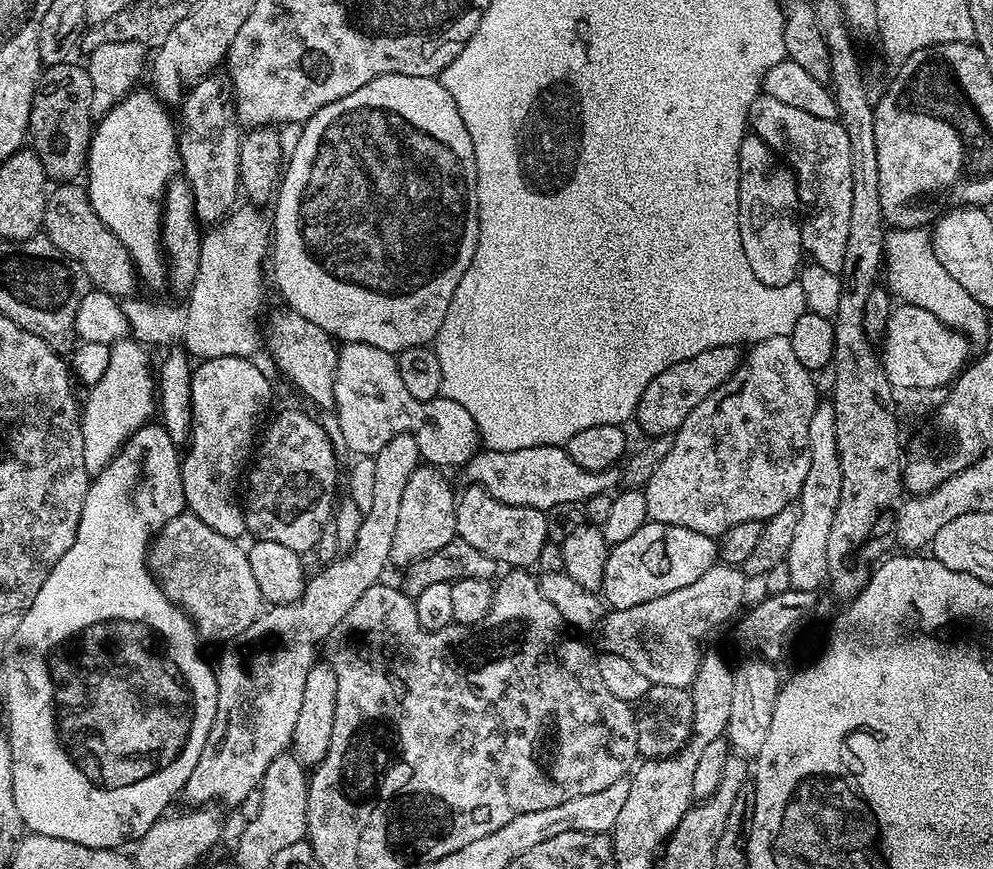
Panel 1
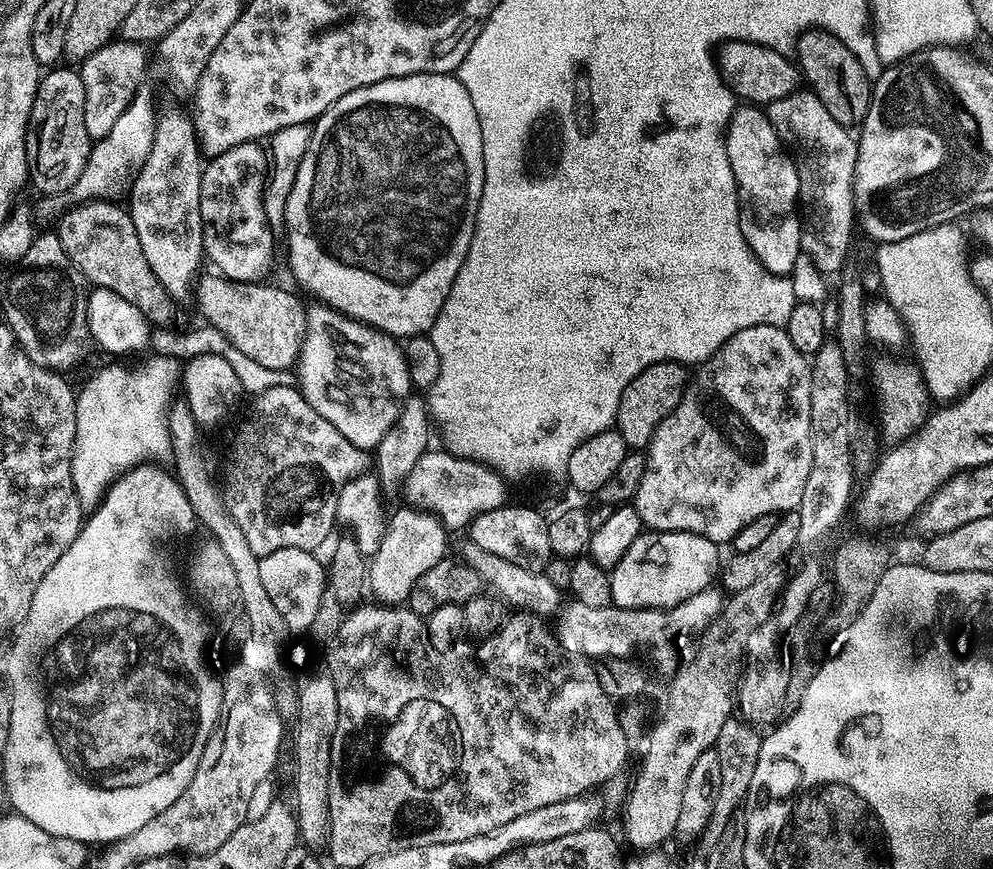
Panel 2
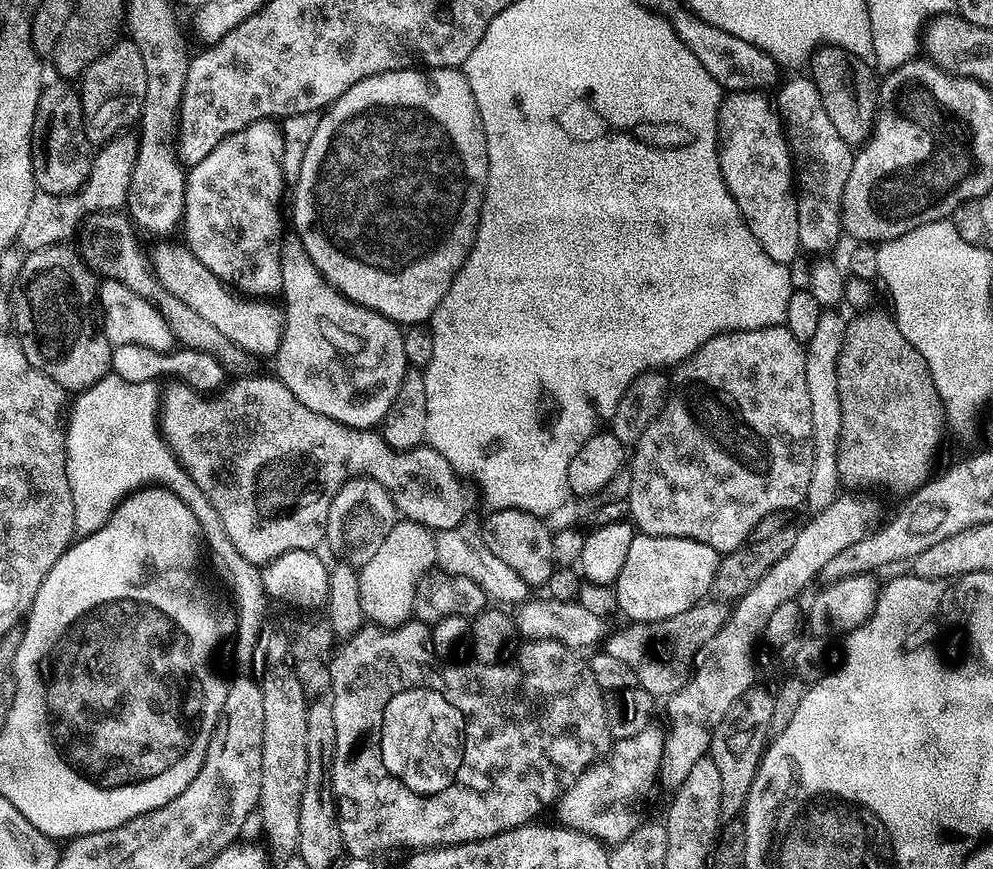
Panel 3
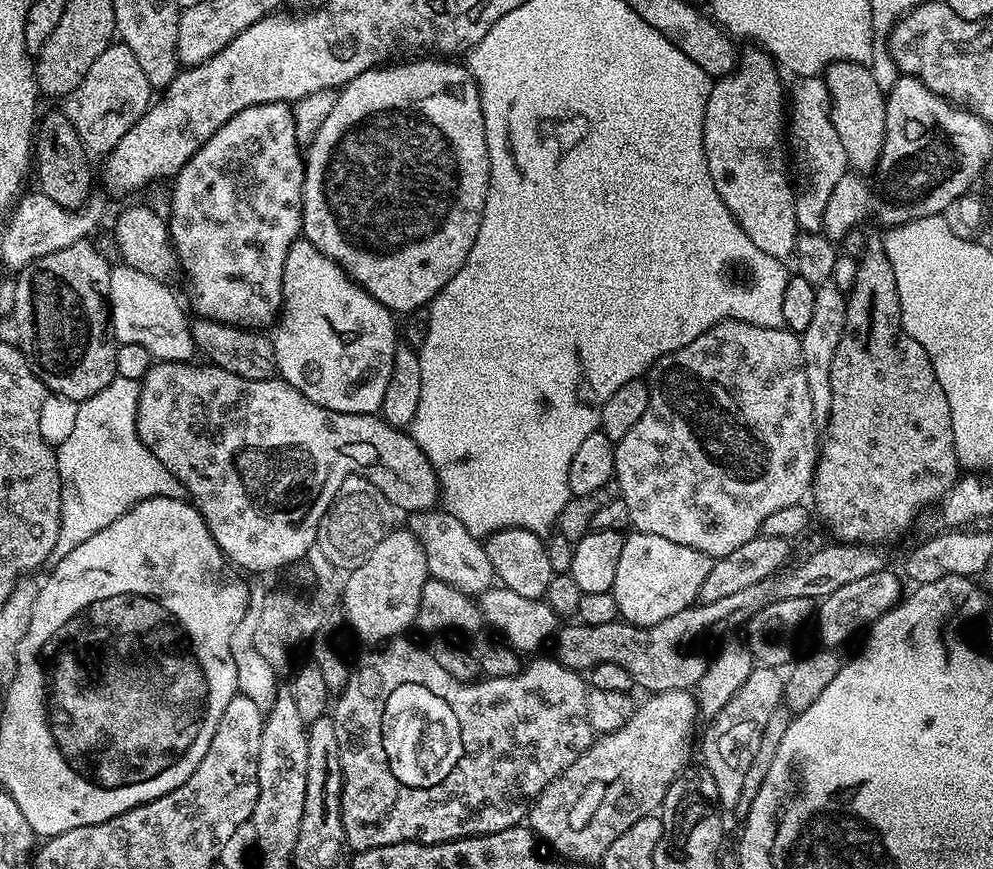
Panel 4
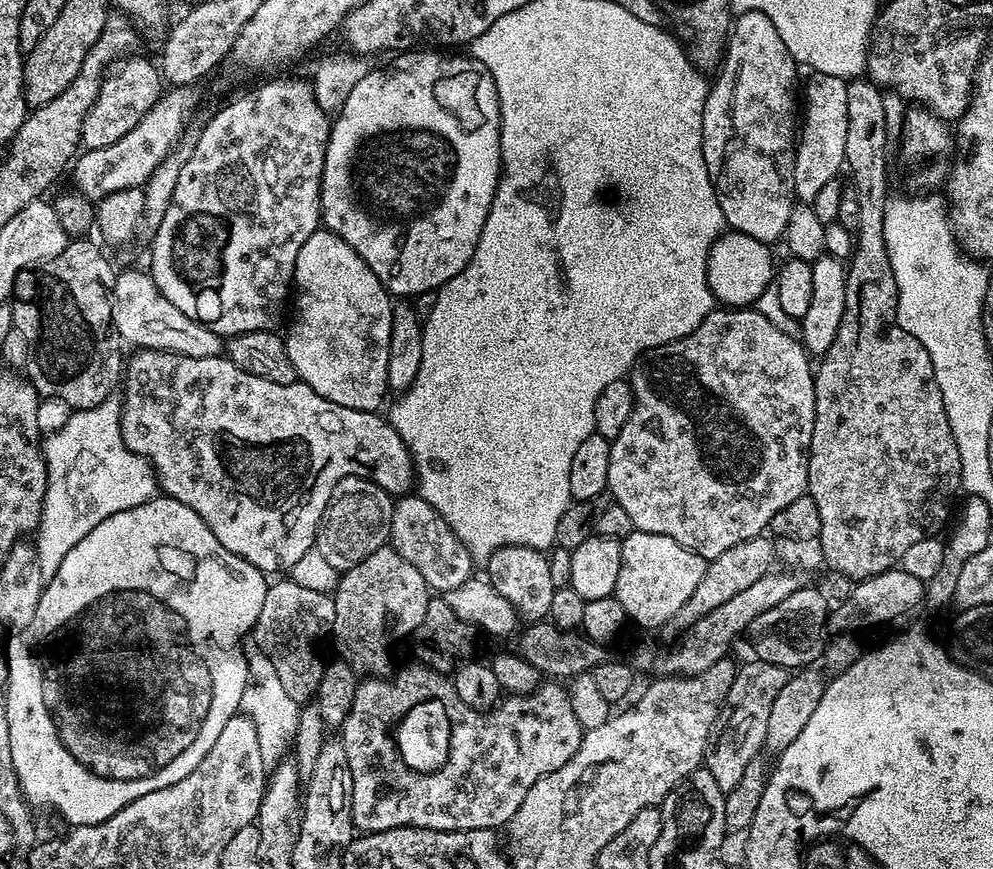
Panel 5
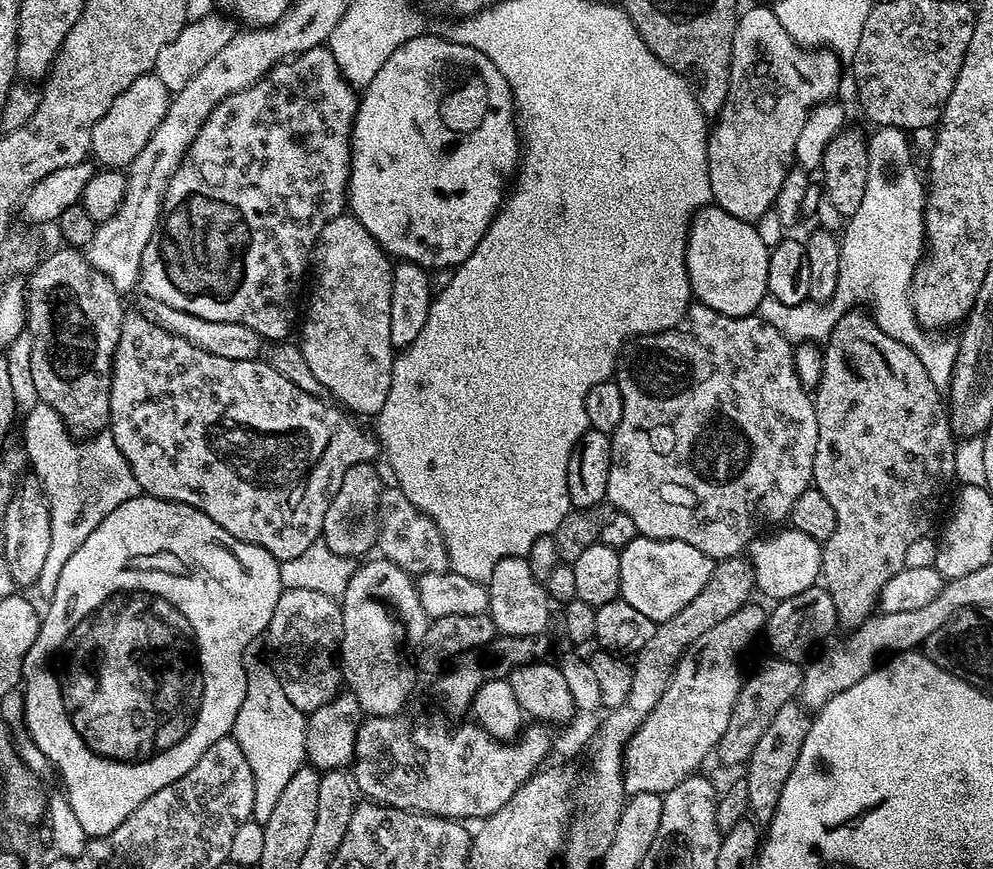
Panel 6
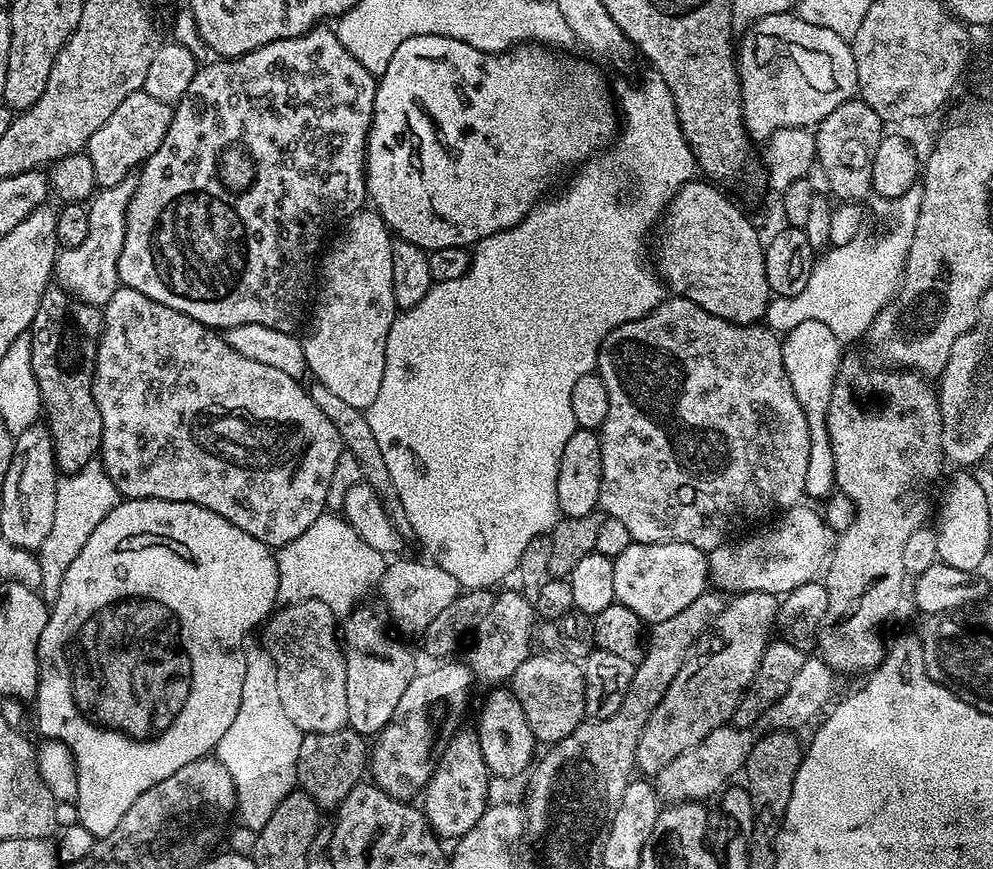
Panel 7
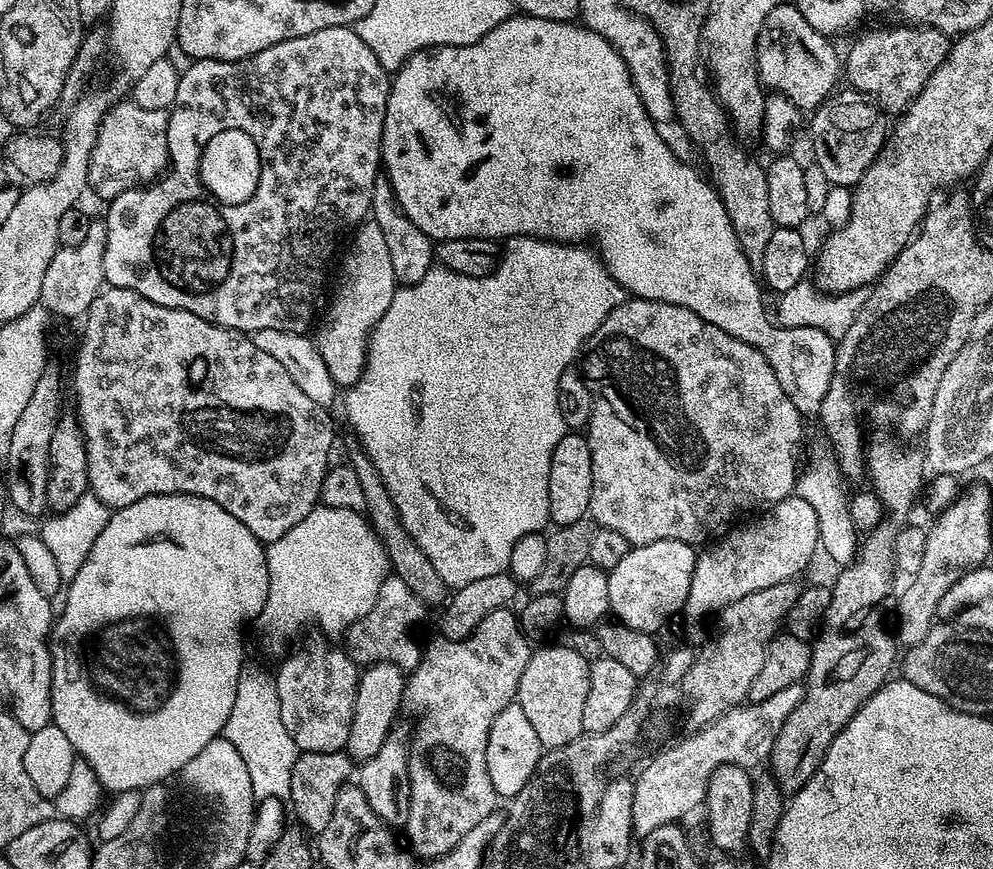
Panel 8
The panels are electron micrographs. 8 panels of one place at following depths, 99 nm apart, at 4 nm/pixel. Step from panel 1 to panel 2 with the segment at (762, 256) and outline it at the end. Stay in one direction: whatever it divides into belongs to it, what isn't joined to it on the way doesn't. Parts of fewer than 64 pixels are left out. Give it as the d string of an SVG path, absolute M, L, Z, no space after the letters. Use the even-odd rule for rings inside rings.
M756 106L737 107L728 121L724 141L740 199L742 234L767 272L775 276L788 276L802 253L802 216L798 211L800 183L796 164L769 122L767 111Z

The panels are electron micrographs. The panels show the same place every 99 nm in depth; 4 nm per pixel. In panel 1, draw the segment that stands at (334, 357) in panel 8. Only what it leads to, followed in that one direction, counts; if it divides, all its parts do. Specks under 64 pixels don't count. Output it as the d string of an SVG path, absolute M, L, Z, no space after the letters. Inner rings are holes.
M345 343L336 354L334 374L334 413L340 423L340 436L357 457L373 458L394 438L409 432L418 442L421 461L425 465L448 470L451 464L467 465L481 451L480 431L466 406L437 398L415 400L410 398L402 378L398 375L396 357L378 346Z

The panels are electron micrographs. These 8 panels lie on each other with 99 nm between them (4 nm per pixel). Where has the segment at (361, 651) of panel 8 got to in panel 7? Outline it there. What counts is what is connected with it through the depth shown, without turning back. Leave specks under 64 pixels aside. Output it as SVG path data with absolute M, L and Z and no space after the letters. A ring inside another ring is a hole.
M396 560L385 567L384 574L380 577L378 592L384 595L384 600L388 603L388 612L392 615L393 622L402 631L422 634L428 629L430 622L434 622L434 618L438 618L438 614L442 614L442 610L446 610L446 606L450 606L460 597L462 589L460 583L450 574L446 574L446 570L442 570L435 562L423 564L420 560Z

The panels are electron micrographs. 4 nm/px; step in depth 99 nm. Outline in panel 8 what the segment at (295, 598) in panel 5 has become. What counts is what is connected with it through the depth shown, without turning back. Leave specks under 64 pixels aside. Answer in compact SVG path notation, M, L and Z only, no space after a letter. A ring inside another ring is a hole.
M308 640L297 652L292 652L280 664L280 669L275 669L275 680L277 684L278 703L281 706L282 723L286 728L290 738L296 743L297 749L303 752L339 752L347 749L348 739L350 738L350 726L354 718L354 698L356 697L356 687L360 685L360 672L357 664L348 657L347 651L343 647L335 648L332 644L327 644L324 640Z

